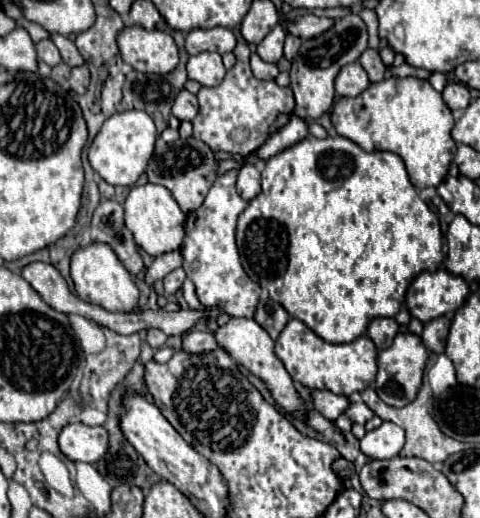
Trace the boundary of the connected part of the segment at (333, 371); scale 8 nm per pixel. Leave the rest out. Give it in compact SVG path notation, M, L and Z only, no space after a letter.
M291 317L287 327L279 333L279 339L275 341L275 355L281 359L293 381L299 381L309 389L329 389L339 395L363 391L377 373L377 349L367 335L357 337L351 343L333 345L317 337L303 321L295 317Z

